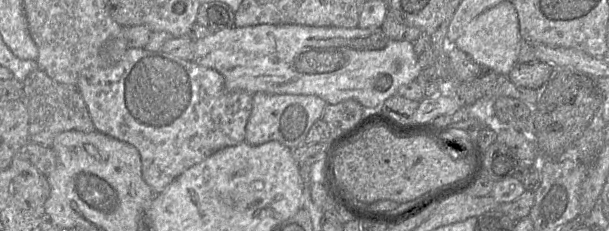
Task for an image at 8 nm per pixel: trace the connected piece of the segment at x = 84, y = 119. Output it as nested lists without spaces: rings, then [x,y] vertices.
[[[40,69],[32,71],[23,82],[23,98],[29,115],[29,141],[51,147],[62,132],[76,130],[95,132],[87,105],[76,85],[58,83]]]

